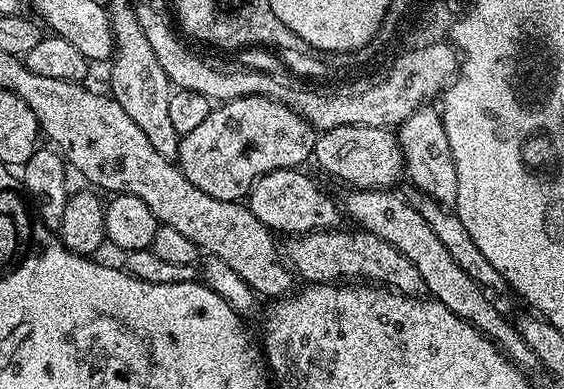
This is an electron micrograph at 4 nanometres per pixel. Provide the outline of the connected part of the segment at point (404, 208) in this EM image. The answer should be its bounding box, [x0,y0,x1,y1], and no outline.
[340,188,538,368]

